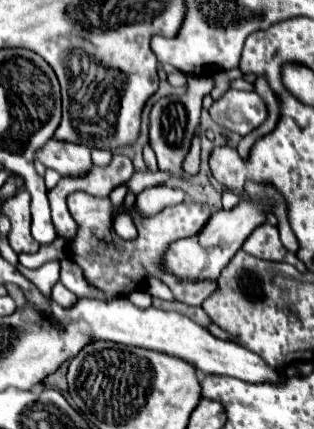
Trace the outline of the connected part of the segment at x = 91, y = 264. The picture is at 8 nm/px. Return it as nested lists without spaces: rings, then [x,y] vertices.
[[[86,192],[70,194],[66,198],[66,204],[72,218],[78,224],[78,234],[74,236],[74,240],[68,242],[68,258],[80,266],[84,280],[96,290],[100,290],[106,300],[112,300],[116,296],[128,296],[136,290],[142,290],[148,278],[162,280],[172,290],[178,302],[190,306],[200,306],[212,292],[216,292],[216,280],[182,280],[164,270],[164,254],[168,246],[180,238],[190,238],[202,232],[202,228],[212,216],[208,204],[182,202],[176,206],[166,206],[156,216],[142,216],[138,214],[136,206],[130,206],[128,214],[138,228],[138,238],[134,242],[122,240],[112,226],[114,218],[126,210],[124,204],[114,208],[110,198],[96,198]]]

